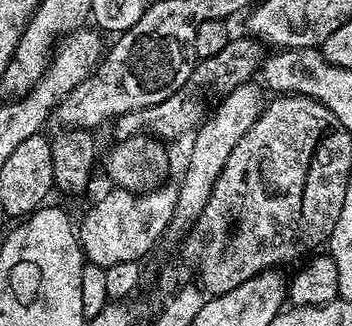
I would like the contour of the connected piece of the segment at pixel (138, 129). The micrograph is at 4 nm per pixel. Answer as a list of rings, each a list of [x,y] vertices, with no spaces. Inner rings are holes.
[[[230,39],[229,44],[223,46],[219,54],[215,54],[215,58],[198,60],[191,78],[187,78],[187,82],[183,82],[183,86],[175,94],[171,94],[171,98],[150,108],[140,108],[137,112],[128,112],[116,117],[118,137],[132,138],[148,134],[162,142],[170,142],[169,140],[175,139],[176,136],[187,135],[188,137],[206,117],[205,107],[209,104],[208,95],[223,98],[228,92],[235,90],[235,86],[250,83],[262,61],[265,60],[267,52],[260,40],[244,39]]]

